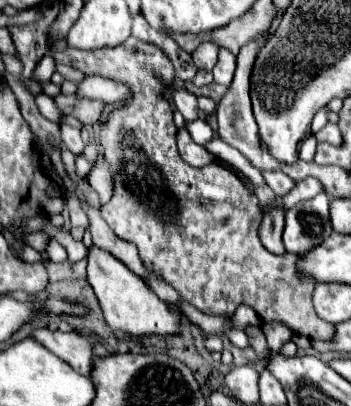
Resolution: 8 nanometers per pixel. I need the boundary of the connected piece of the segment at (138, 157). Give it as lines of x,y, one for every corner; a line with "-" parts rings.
128,38
116,48
68,48
64,52
52,50
52,54
56,62
70,64
72,68
84,72
84,76
104,76
128,86
132,92
132,96
124,100
120,108
114,108
108,120
100,124
98,142
104,148
104,160
108,160
114,172
114,194
110,202
100,208
100,212
118,238
132,242
138,248
144,268
160,276
180,294
184,302
192,304
204,314
228,318
240,304
248,304
262,320
284,322
296,334
320,340
332,338
334,326
320,320
312,306
314,280
304,280
296,276
298,255
286,252
277,256
262,248
258,240
262,208
256,196
250,196
244,184
222,164
212,162
204,168
194,168
180,158
176,150
176,126
172,122
172,106
164,96
166,88
174,82
174,66
170,58
158,46
142,42
138,38

